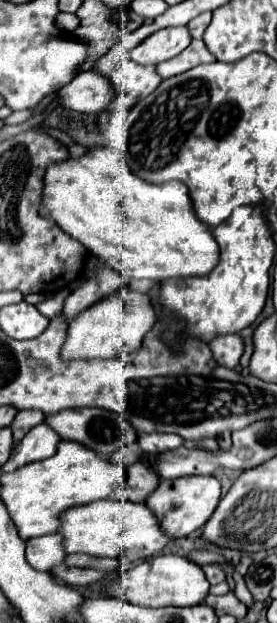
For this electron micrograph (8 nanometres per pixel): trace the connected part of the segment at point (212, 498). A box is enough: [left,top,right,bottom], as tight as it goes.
[144,475,220,539]

